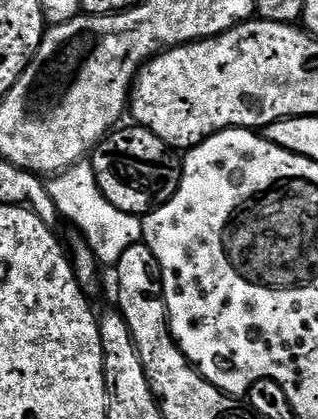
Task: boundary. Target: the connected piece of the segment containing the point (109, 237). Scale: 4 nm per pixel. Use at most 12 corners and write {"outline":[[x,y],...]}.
{"outline":[[90,164],[52,176],[64,222],[100,266],[143,241],[142,220],[105,199]]}

